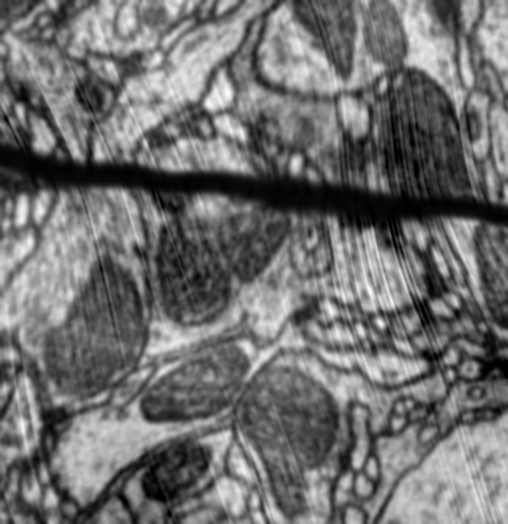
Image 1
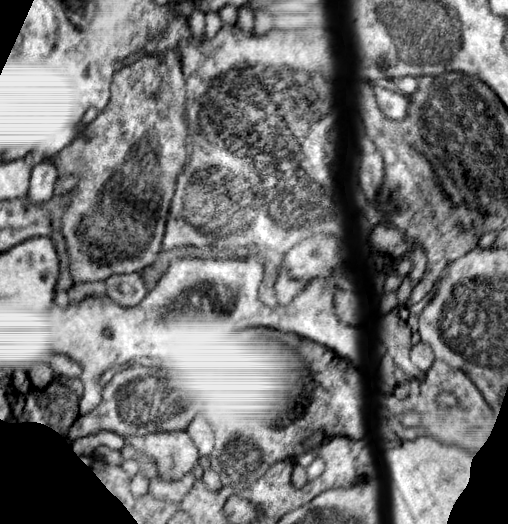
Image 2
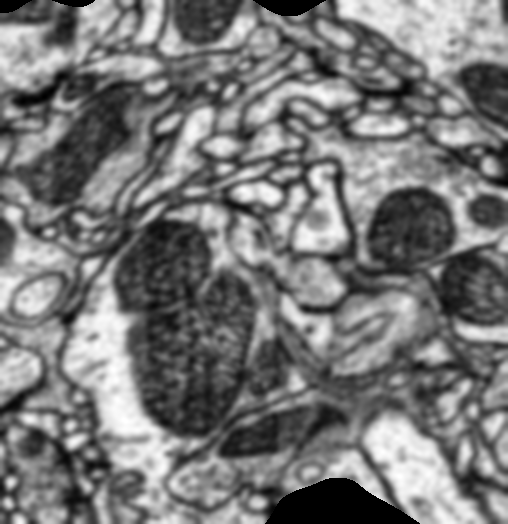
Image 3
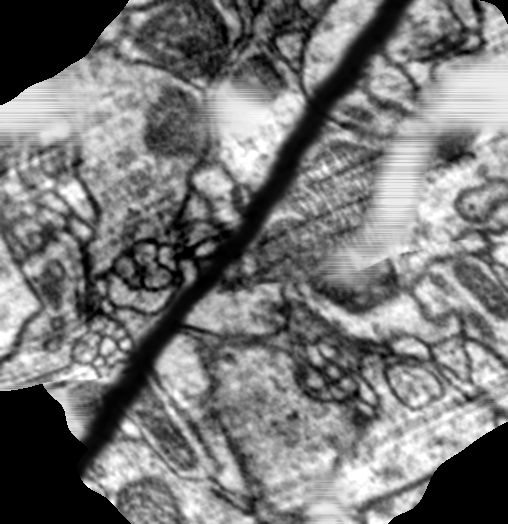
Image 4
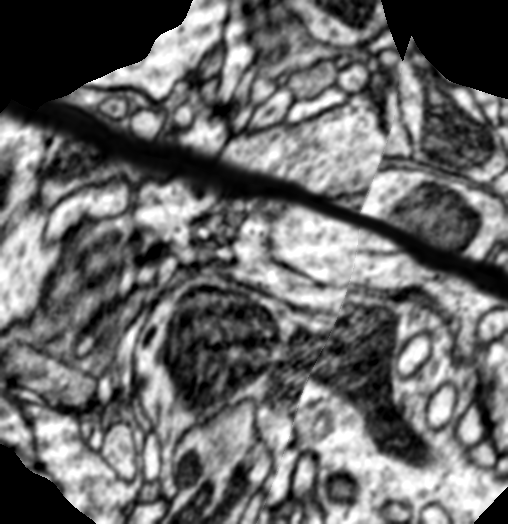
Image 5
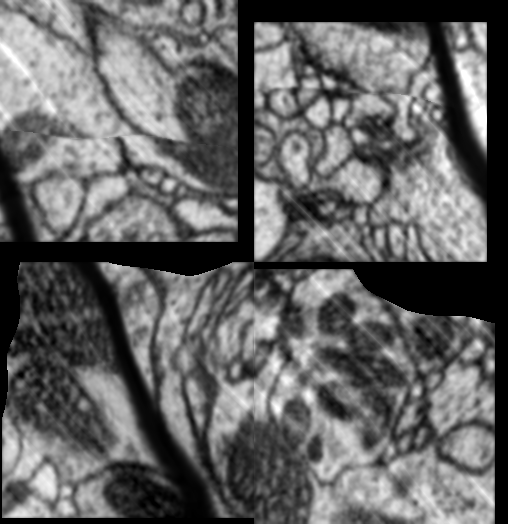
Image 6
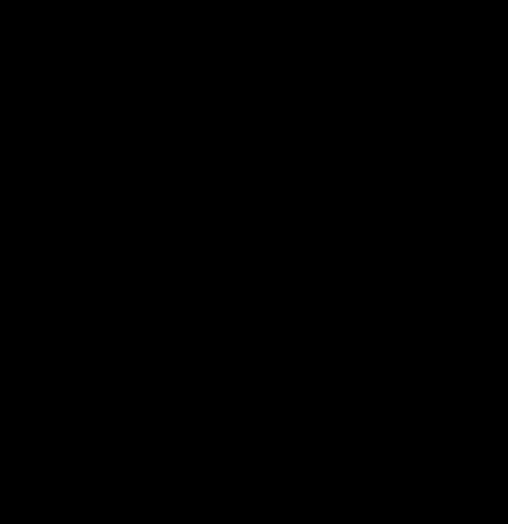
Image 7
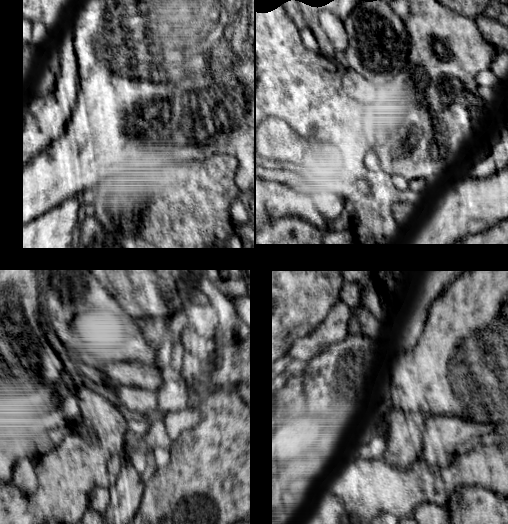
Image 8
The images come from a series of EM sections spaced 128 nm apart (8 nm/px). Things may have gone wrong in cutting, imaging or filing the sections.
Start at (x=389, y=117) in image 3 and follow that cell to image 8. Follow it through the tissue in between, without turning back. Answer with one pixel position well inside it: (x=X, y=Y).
(x=123, y=501)

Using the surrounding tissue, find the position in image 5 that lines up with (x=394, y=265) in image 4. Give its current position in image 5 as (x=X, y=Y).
(x=228, y=399)

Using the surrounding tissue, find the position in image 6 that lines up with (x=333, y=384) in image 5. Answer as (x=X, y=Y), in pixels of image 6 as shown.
(x=383, y=498)

